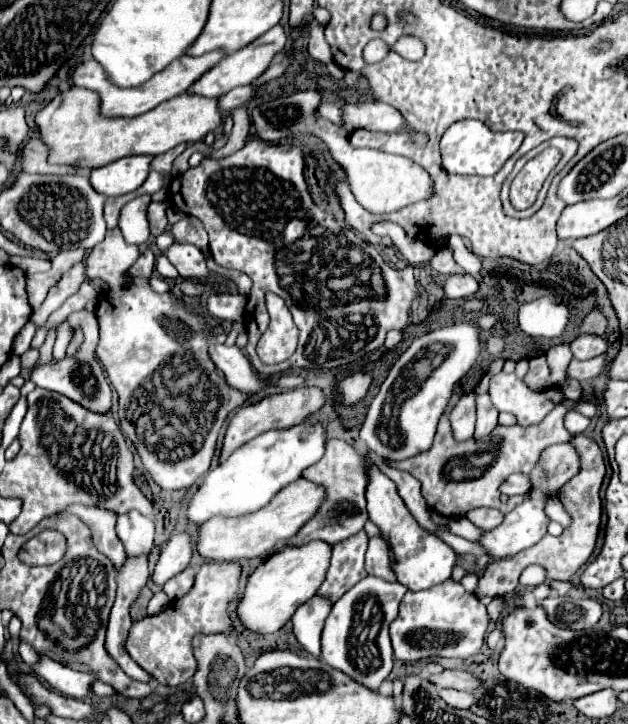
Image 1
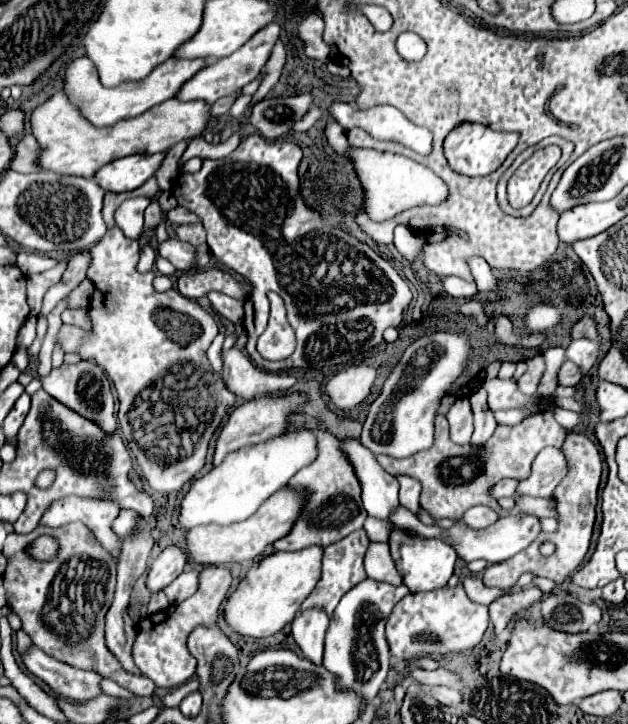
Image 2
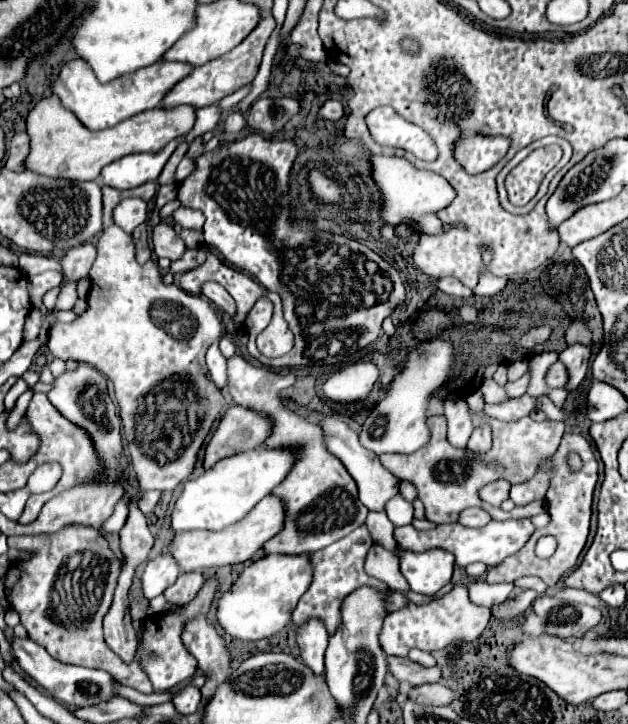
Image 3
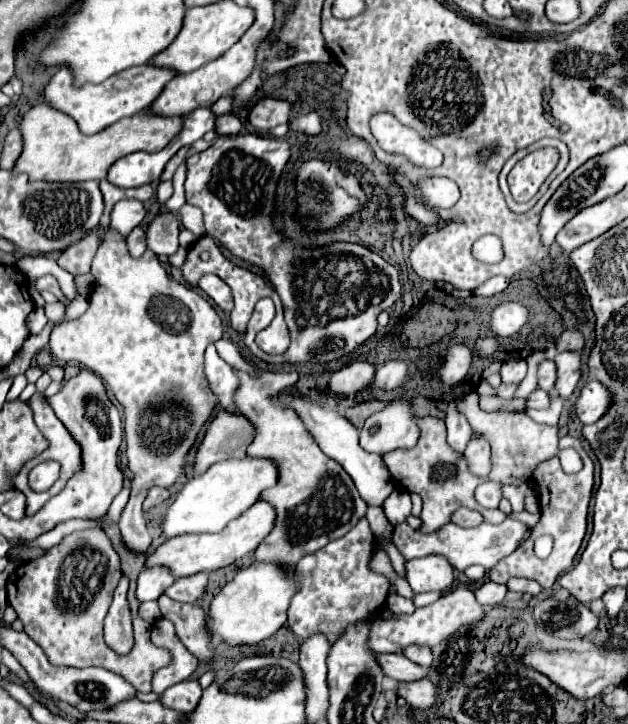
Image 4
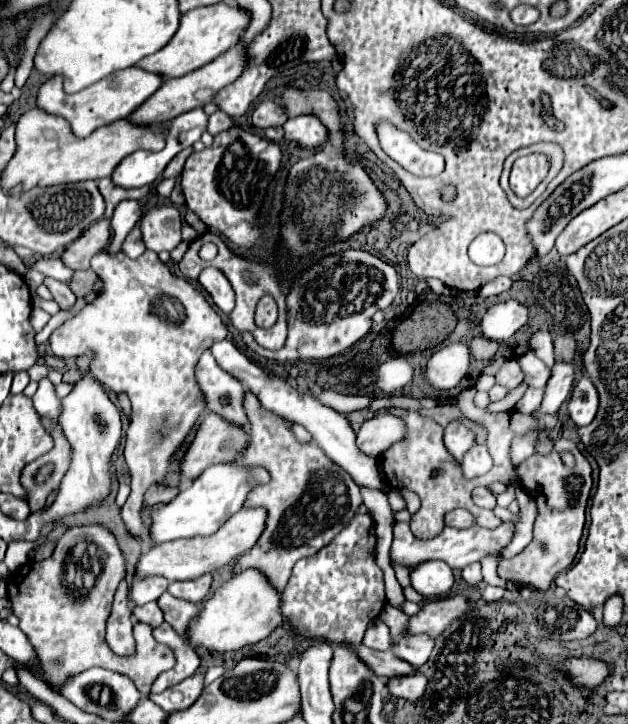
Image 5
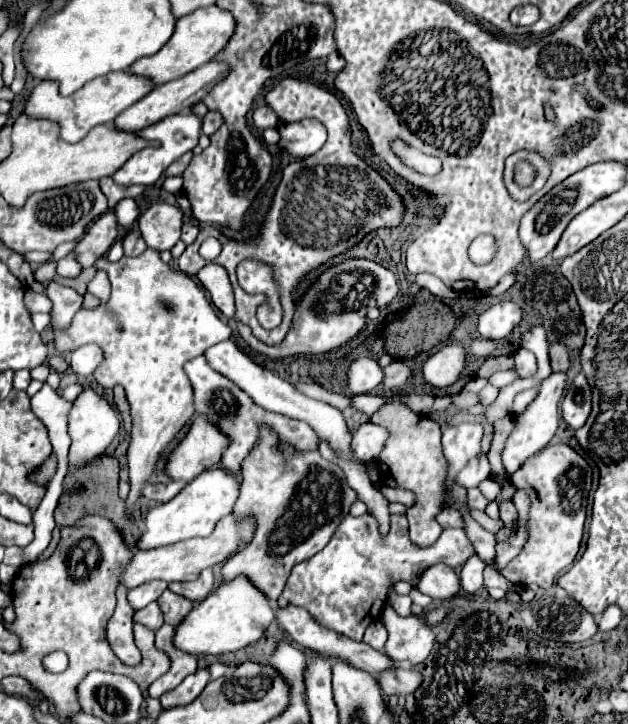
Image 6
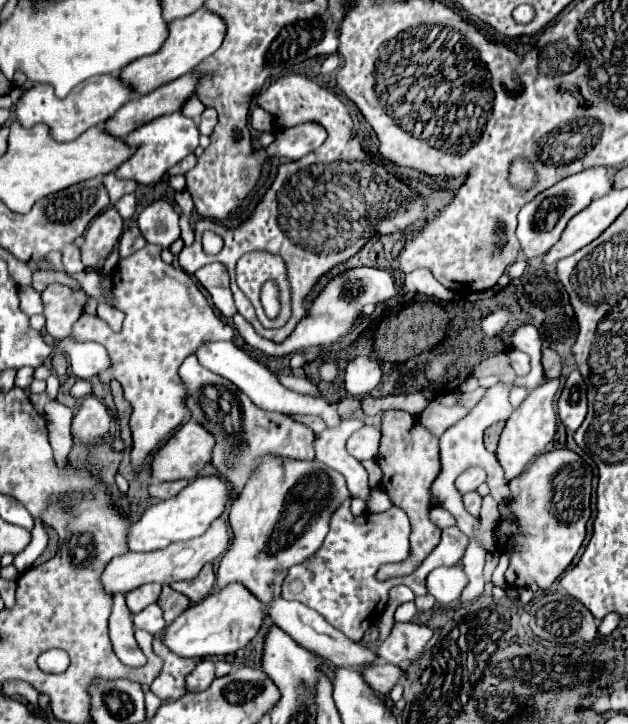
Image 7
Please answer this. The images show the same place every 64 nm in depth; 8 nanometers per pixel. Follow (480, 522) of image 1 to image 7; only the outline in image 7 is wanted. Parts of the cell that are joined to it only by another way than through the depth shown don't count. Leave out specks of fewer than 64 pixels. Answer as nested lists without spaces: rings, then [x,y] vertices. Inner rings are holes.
[[[434,506],[434,508],[432,508],[430,518],[432,518],[432,522],[434,522],[438,528],[456,526],[456,518],[454,518],[448,510],[444,510],[444,508],[440,508],[440,506]]]

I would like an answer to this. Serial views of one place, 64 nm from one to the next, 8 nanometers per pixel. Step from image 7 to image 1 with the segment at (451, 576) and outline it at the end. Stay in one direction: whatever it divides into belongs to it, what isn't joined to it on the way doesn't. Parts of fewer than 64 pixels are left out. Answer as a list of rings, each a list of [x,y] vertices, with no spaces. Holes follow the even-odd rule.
[[[368,460],[368,514],[370,520],[380,528],[382,538],[388,542],[392,550],[392,570],[396,574],[396,580],[404,584],[410,590],[426,590],[432,588],[444,580],[450,578],[452,566],[456,564],[456,552],[438,536],[426,532],[416,518],[406,508],[404,500],[400,498],[394,482],[386,478],[370,460]]]

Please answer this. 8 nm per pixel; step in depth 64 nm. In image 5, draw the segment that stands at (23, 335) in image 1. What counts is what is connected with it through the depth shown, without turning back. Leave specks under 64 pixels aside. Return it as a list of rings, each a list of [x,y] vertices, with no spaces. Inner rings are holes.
[[[34,308],[30,314],[30,324],[32,324],[34,332],[40,332],[48,320],[50,320],[50,314],[46,314],[42,308]]]

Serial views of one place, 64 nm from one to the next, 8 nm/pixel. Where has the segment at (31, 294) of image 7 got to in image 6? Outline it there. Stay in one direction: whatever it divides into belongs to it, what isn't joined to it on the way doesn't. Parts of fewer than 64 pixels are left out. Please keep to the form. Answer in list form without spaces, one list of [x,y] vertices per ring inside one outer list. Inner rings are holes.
[[[32,290],[26,292],[26,308],[30,312],[52,312],[52,302],[44,294],[36,294]]]

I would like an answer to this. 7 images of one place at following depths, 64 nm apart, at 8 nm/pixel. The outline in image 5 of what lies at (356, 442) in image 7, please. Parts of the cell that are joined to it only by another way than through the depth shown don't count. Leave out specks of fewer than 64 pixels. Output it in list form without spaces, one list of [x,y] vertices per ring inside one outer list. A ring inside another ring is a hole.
[[[382,414],[378,418],[370,418],[362,424],[358,430],[358,446],[362,452],[370,456],[384,454],[396,440],[402,440],[406,436],[404,420],[394,414]]]

